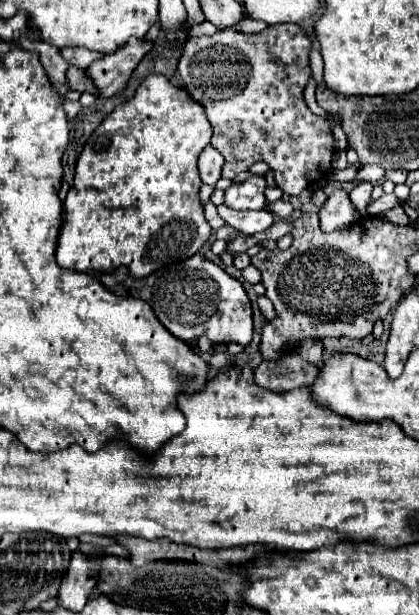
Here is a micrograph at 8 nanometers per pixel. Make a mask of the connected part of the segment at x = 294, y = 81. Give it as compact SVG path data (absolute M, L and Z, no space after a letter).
M271 25L261 33L237 33L223 29L211 37L189 37L177 65L177 73L187 93L203 105L213 125L211 145L225 157L221 177L233 179L247 171L253 163L265 161L273 171L277 187L289 195L299 195L313 181L323 179L331 171L333 135L329 123L311 113L305 105L303 89L311 77L309 69L311 39L299 25Z

